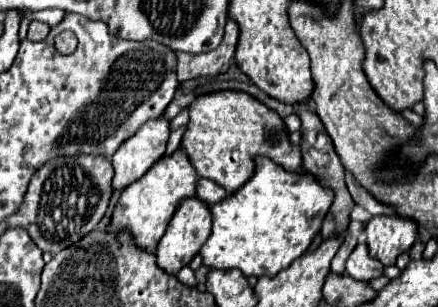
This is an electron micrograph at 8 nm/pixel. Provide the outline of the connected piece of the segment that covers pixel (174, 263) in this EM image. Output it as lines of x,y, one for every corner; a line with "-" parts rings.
193,197
193,199
185,199
181,203
181,207
177,207
173,219
169,221
167,225
167,231
165,235
161,237
161,241
157,243
157,249
155,249
155,257
157,257
157,265
169,273
169,275
177,275
177,271
185,265
189,265
189,261
199,253
199,249
203,247
203,243
207,241
211,233
211,213
209,213
209,207

